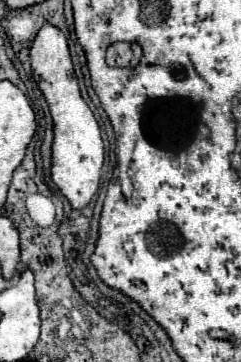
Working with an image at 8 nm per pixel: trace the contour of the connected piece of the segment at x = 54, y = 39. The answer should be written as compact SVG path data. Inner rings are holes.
M44 25L30 47L32 75L44 93L54 121L52 141L52 181L58 191L70 201L72 209L84 209L100 187L100 171L104 163L104 143L94 113L80 95L78 79L74 75L66 37L60 29ZM70 71L70 75L68 75Z

